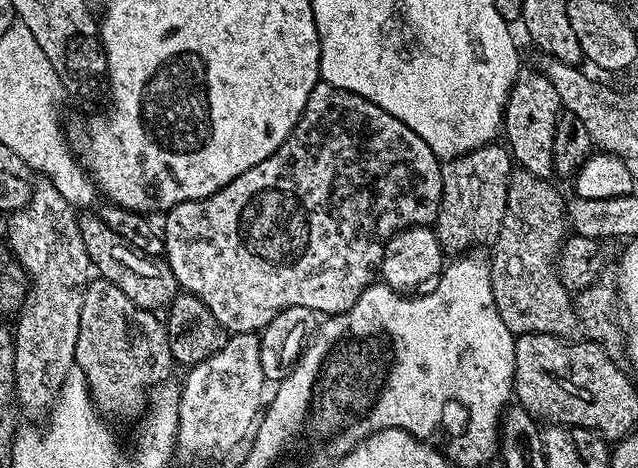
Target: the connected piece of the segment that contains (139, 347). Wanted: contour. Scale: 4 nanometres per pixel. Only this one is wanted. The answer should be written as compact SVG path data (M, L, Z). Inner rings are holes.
M102 278L92 279L85 290L85 302L81 306L81 330L77 334L77 350L75 351L76 365L81 369L83 377L87 379L87 389L91 391L91 398L95 401L95 407L104 417L112 418L116 416L117 419L123 420L126 416L131 416L135 411L142 409L149 400L149 390L154 390L160 384L170 381L171 368L173 369L173 361L171 359L171 347L169 346L169 334L167 333L167 325L162 319L159 320L154 311L138 308L129 298L125 298L125 293L122 290L117 290L117 286L113 286L113 282Z

